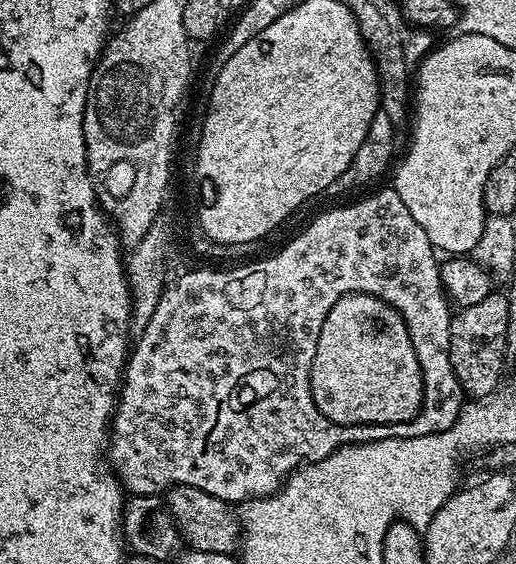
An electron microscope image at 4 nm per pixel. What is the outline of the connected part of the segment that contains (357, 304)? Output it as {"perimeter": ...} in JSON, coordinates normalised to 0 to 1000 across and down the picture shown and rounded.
{"perimeter":[[[672,521],[640,548],[622,578],[622,590],[614,603],[614,619],[607,631],[607,649],[601,654],[601,695],[609,715],[626,738],[657,755],[676,755],[682,759],[702,755],[700,752],[734,752],[748,755],[754,752],[791,748],[806,732],[814,729],[820,709],[820,668],[814,663],[814,647],[808,645],[808,631],[800,621],[798,605],[793,599],[789,576],[771,548],[754,543],[748,530],[723,521]]]}

